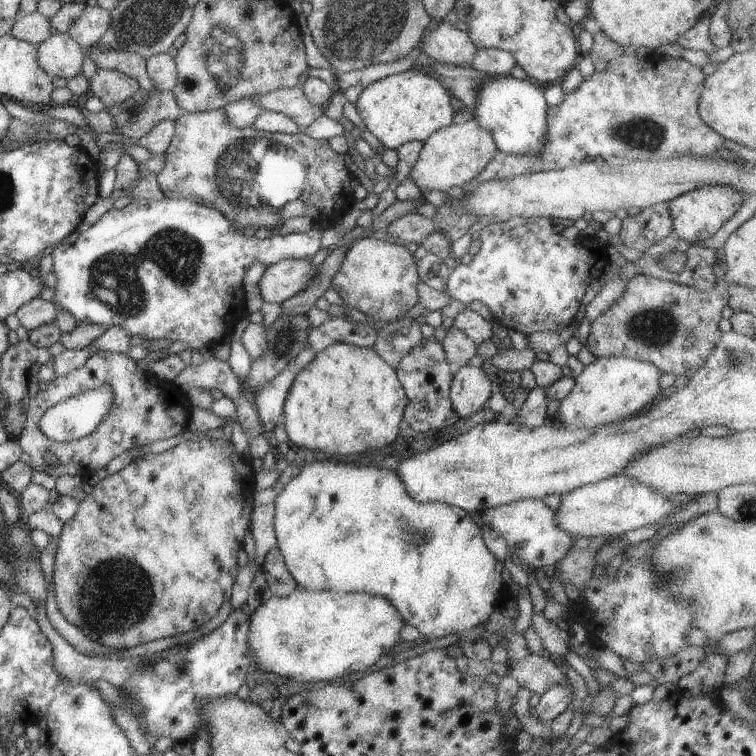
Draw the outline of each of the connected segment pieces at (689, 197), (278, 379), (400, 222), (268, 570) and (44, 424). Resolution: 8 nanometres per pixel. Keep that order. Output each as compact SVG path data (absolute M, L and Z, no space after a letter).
M704 185L688 191L669 202L670 214L673 218L673 229L670 236L689 243L713 237L721 230L721 226L738 212L746 198L745 193L741 193L732 187L721 187L720 185Z
M308 346L304 347L298 356L295 356L284 367L284 370L265 382L257 389L248 390L253 394L253 402L257 406L264 431L274 430L279 424L280 416L283 413L283 404L286 400L288 389L294 377L306 366L315 356L315 352Z
M408 213L388 225L387 231L401 243L416 242L420 246L423 240L434 231L438 231L432 219L419 213Z
M277 546L272 547L266 554L262 569L273 596L285 597L298 588L297 582L287 569L282 551Z
M108 383L99 385L95 389L72 395L65 401L50 407L41 416L37 431L44 433L50 440L58 442L75 441L94 432L100 421L109 413L115 395Z

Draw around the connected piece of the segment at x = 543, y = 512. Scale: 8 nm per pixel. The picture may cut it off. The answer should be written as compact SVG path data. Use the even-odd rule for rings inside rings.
M524 499L486 509L482 512L482 522L506 540L508 554L512 558L532 569L558 564L574 540L572 535L556 526L555 510L544 504L542 499Z

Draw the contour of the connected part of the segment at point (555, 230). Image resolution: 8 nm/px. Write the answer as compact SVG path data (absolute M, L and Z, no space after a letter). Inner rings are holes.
M518 217L490 224L479 233L480 250L469 264L456 267L450 273L444 291L448 291L453 300L464 303L480 300L490 308L494 322L524 335L536 331L559 331L572 325L576 313L580 310L580 302L586 294L586 288L593 279L602 276L606 265L610 264L606 247L598 246L596 238L587 235L584 238L567 239L560 234L557 221L548 217ZM589 260L596 260L597 263L590 267Z

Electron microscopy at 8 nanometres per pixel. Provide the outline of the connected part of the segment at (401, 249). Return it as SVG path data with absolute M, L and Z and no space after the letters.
M374 237L354 241L345 252L341 267L332 277L331 288L340 295L348 309L356 308L368 316L374 326L377 322L393 323L406 316L419 302L418 261L407 247Z

